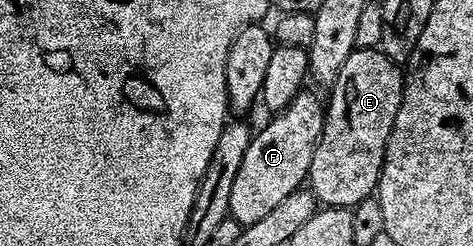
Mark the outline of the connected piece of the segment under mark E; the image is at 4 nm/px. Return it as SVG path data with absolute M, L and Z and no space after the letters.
M355 48L344 60L344 68L340 68L340 76L328 92L322 135L308 175L308 189L323 207L353 208L377 191L386 145L402 103L403 85L403 71L381 49Z

